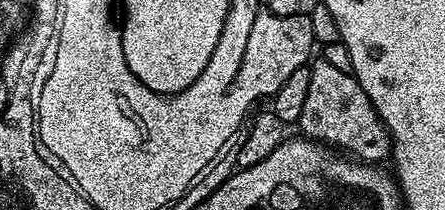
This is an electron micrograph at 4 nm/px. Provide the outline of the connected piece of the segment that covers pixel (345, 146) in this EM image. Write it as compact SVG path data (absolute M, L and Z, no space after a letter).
M321 57L310 64L309 94L305 97L305 109L301 109L297 127L306 138L338 149L348 156L372 165L382 164L391 153L392 138L381 121L375 106L369 101L365 89L351 73L341 73Z

